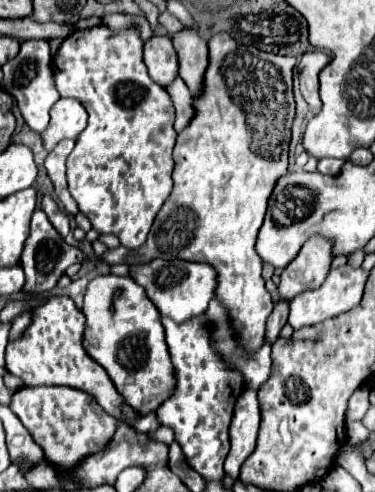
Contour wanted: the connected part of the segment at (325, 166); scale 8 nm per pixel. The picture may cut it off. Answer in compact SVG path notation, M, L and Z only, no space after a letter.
M319 159L317 161L317 171L329 173L329 175L337 175L341 165L343 165L343 159Z

